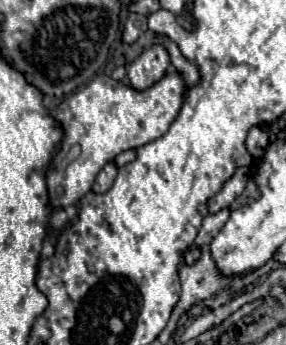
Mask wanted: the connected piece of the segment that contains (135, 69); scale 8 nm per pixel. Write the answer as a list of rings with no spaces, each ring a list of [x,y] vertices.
[[[152,45],[144,49],[128,65],[128,81],[134,89],[146,89],[166,75],[170,65],[170,55],[164,45]]]

